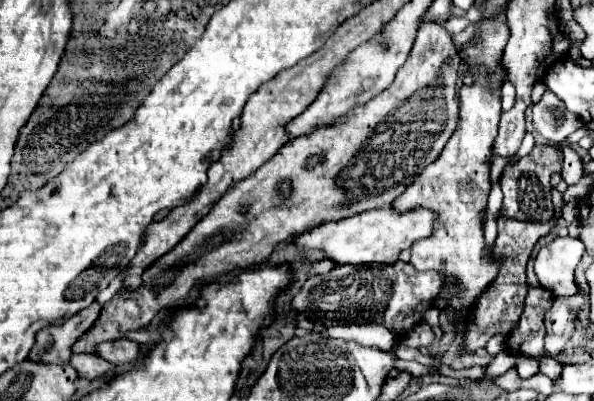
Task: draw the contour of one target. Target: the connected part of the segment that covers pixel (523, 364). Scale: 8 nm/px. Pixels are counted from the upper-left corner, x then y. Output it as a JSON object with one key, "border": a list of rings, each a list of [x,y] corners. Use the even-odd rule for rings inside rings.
{"border":[[[517,357],[515,367],[522,379],[529,378],[539,372],[538,359],[530,357]]]}

